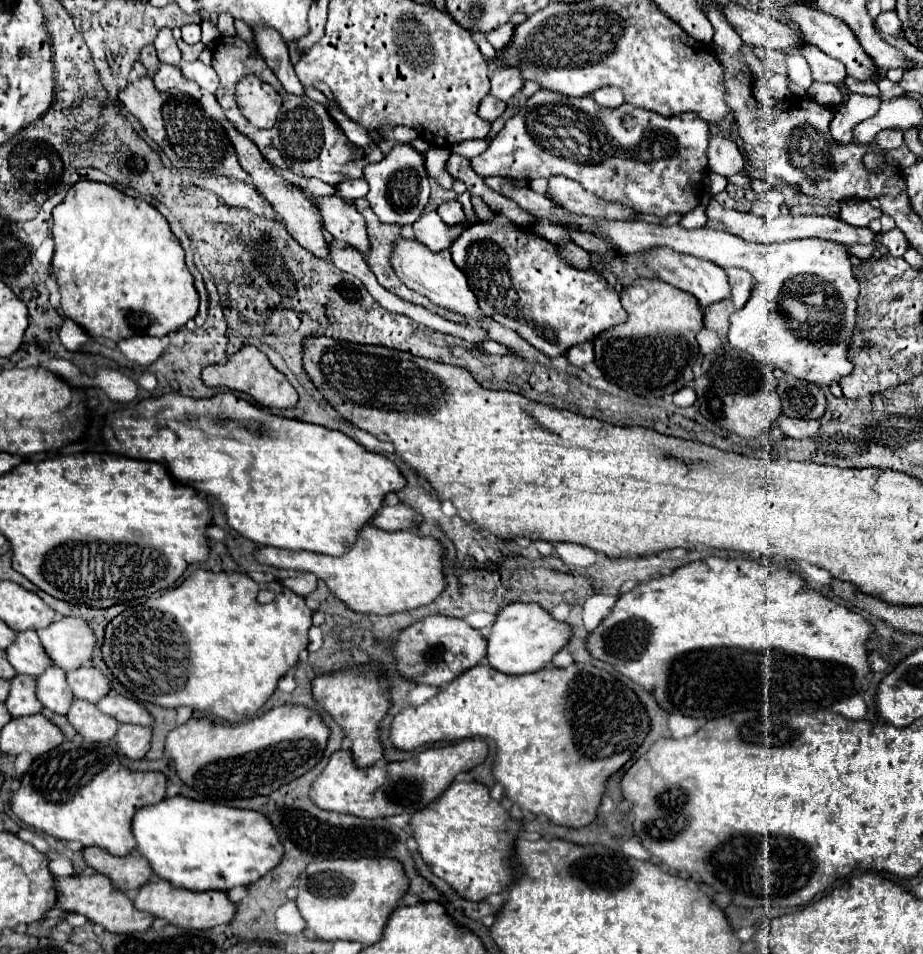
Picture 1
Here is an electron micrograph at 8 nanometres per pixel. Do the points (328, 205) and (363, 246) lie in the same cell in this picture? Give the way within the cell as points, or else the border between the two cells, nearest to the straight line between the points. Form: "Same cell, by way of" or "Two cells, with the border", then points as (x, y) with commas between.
Same cell, by way of (360, 220)

